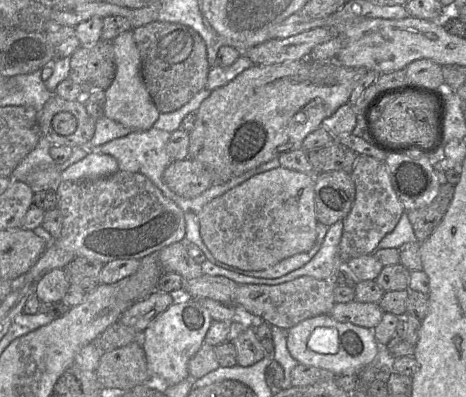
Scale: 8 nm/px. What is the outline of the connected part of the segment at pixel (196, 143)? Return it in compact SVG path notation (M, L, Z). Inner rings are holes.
M307 58L270 65L254 64L226 85L211 91L211 94L201 103L199 109L196 111L194 128L190 132L188 158L200 162L210 173L211 184L219 185L263 163L278 158L283 152L302 149L301 146L305 137L319 128L325 118L331 116L339 107L348 103L353 88L368 71L364 67L346 67L335 61L315 62Z

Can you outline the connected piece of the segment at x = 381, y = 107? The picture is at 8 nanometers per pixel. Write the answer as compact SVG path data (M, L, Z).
M404 93L384 99L371 112L373 128L382 141L391 144L421 143L435 146L440 139L443 123L443 104L435 97Z

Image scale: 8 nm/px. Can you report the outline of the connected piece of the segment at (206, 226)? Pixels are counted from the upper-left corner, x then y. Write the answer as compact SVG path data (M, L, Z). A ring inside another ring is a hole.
M279 166L257 174L205 204L199 213L203 243L221 262L261 270L310 250L317 238L315 174Z

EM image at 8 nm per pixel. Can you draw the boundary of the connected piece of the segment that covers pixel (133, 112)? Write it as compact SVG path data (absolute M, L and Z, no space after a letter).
M131 30L119 34L111 42L115 74L111 85L105 90L103 114L105 117L129 128L131 131L146 131L154 126L160 112L156 108L142 78L140 52Z

